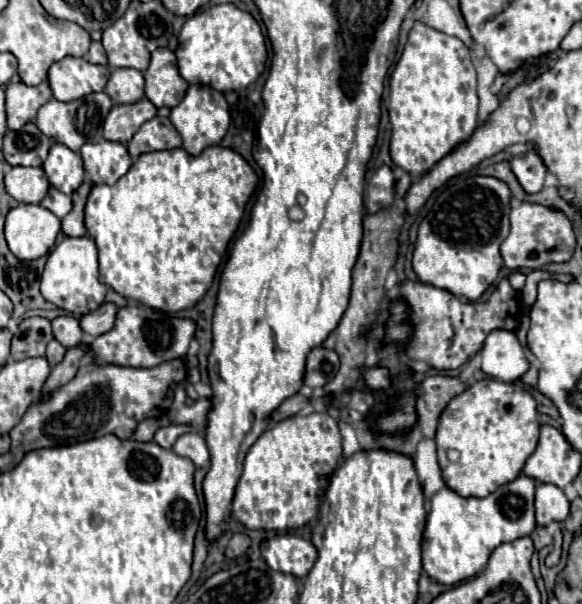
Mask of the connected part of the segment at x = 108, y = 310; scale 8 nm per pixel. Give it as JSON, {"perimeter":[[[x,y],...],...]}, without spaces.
{"perimeter":[[[103,303],[97,311],[87,313],[81,317],[81,327],[87,335],[99,337],[115,327],[115,317],[117,317],[117,305],[115,303]]]}

